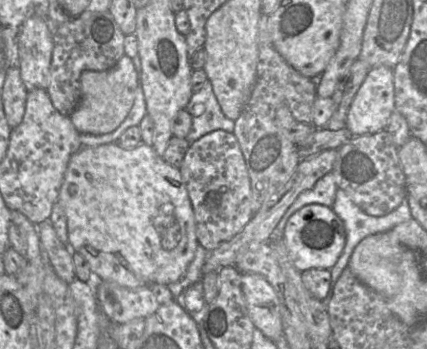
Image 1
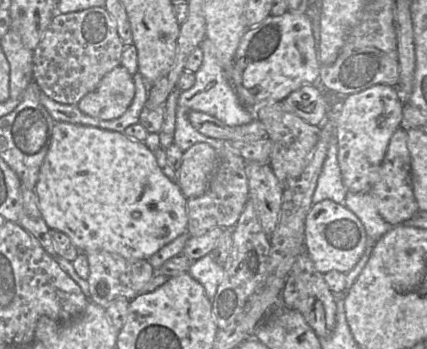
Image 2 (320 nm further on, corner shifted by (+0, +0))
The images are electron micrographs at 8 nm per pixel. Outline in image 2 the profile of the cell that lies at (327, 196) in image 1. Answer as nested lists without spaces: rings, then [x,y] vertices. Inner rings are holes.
[[[335,130],[335,136],[329,144],[322,171],[318,177],[312,196],[313,205],[325,199],[339,204],[344,204],[345,202],[348,190],[343,183],[337,153],[338,148]]]

